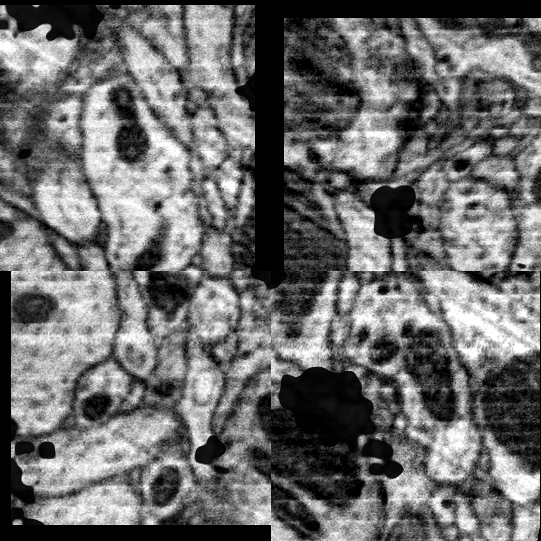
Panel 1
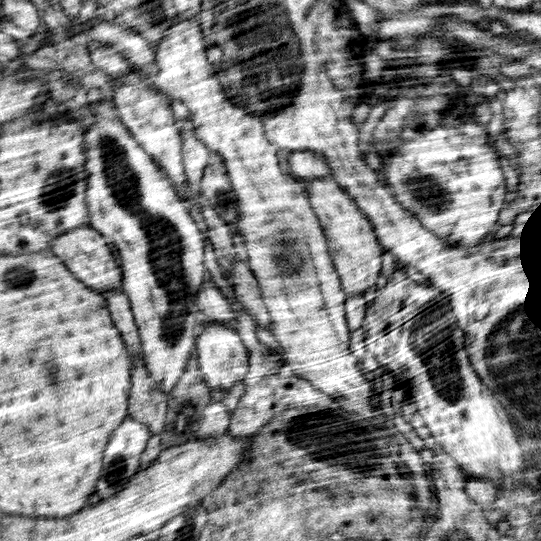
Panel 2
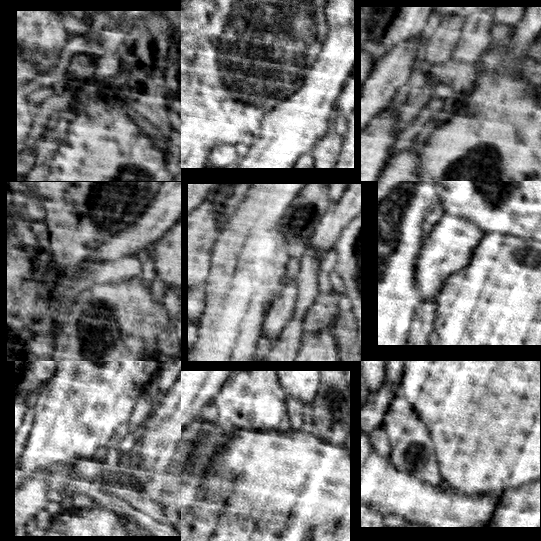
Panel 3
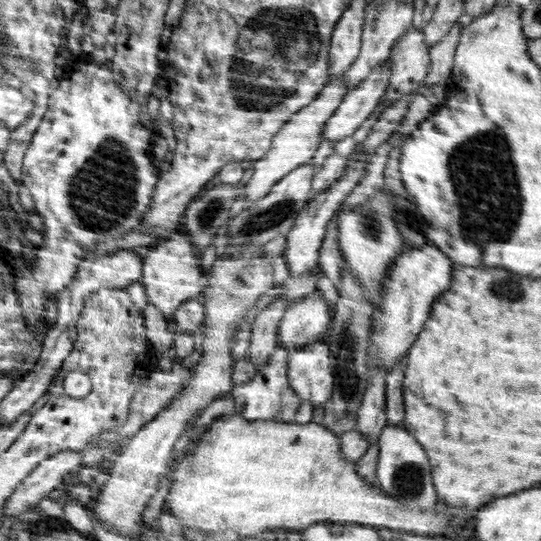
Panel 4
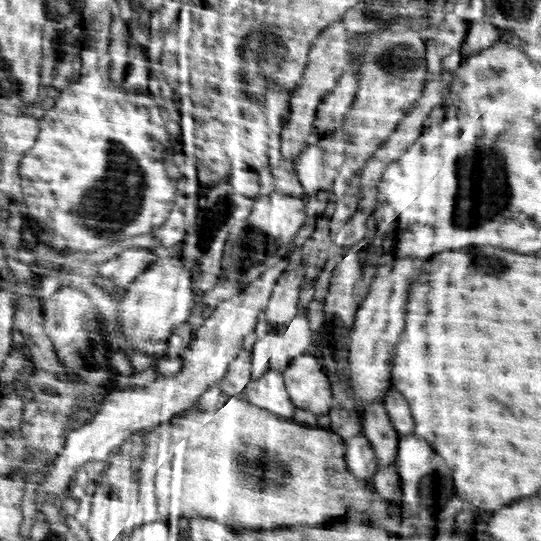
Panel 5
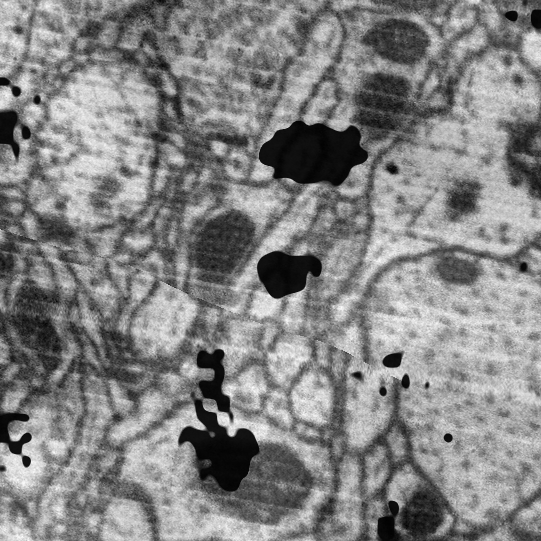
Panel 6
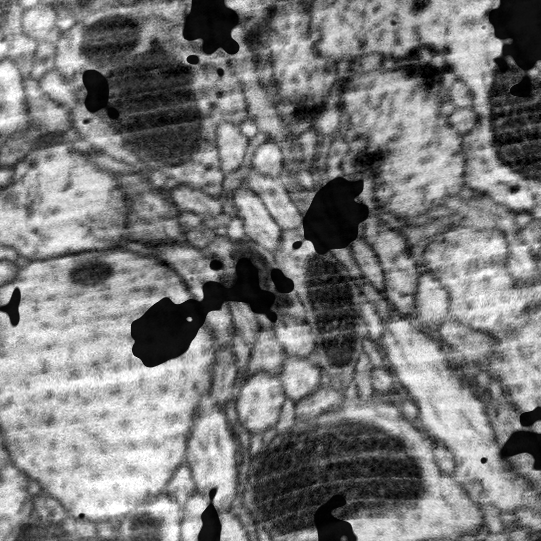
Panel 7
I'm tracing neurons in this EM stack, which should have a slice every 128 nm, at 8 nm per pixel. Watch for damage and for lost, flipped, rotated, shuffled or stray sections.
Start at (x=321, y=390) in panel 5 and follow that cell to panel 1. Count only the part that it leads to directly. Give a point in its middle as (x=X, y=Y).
(x=213, y=311)

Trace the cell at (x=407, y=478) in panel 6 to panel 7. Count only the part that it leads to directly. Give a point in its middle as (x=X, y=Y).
(x=154, y=528)

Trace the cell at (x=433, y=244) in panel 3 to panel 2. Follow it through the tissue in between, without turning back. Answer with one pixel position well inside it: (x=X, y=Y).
(x=83, y=252)

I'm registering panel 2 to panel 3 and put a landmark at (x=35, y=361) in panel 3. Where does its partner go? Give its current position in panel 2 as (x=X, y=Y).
(x=497, y=363)

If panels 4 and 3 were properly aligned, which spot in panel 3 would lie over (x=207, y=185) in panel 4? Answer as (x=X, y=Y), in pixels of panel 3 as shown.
(x=207, y=163)

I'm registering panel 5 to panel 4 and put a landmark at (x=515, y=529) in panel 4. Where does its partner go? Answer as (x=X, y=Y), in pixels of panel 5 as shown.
(x=540, y=527)

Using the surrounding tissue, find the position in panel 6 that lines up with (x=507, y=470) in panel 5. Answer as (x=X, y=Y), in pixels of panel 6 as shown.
(x=503, y=486)

